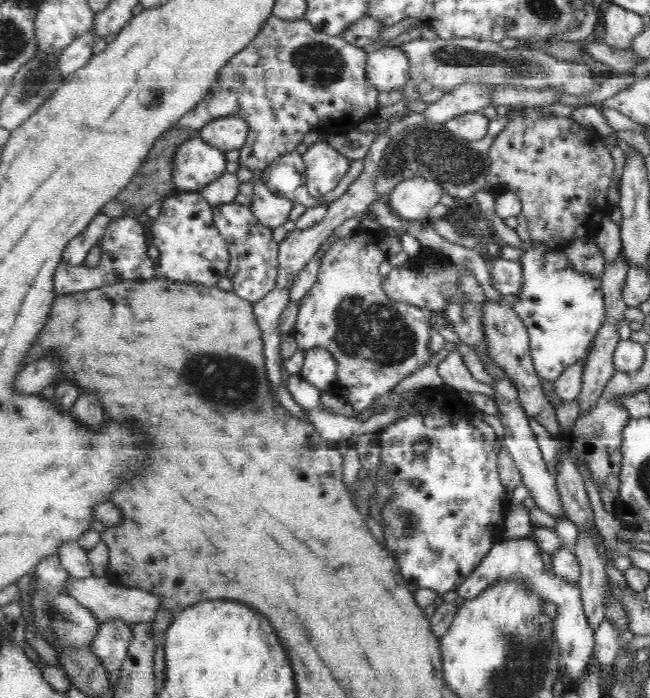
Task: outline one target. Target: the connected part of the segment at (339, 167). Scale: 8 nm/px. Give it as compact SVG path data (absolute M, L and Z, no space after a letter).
M318 141L309 146L302 159L306 165L306 188L316 198L334 190L351 163L327 141Z

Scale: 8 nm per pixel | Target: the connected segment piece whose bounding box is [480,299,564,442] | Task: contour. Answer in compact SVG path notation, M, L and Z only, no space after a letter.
M487 299L480 309L484 313L482 325L484 325L484 335L486 335L488 345L488 356L508 375L513 386L518 390L518 398L529 417L548 429L556 441L563 442L564 433L557 421L555 408L544 394L541 380L534 369L527 326L524 326L521 318L511 309L510 305Z

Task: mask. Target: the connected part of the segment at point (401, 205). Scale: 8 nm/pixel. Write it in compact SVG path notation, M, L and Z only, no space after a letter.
M414 175L397 184L385 200L401 219L421 221L429 220L430 208L440 202L443 193L446 192L435 180Z

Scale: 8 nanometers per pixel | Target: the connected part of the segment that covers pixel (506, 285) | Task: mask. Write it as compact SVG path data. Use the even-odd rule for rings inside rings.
M497 256L492 264L491 281L502 296L517 295L523 281L520 261L514 262Z

